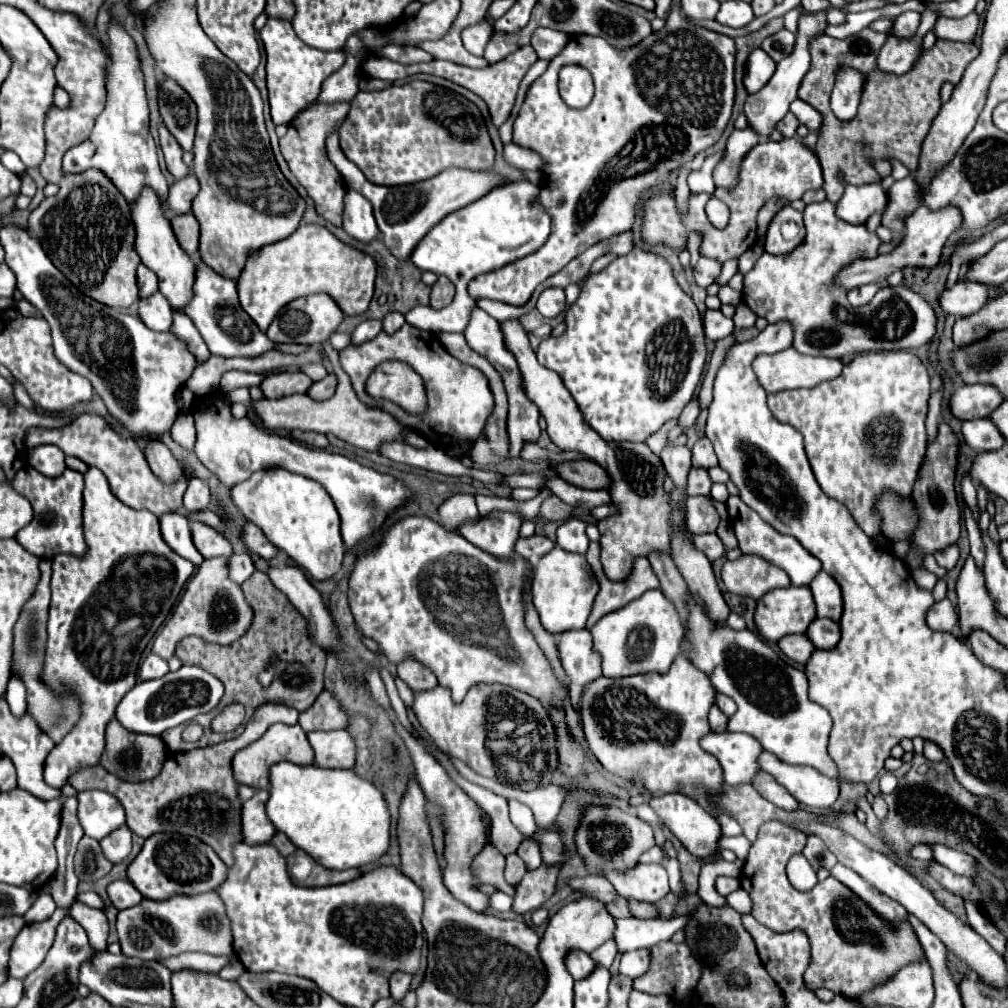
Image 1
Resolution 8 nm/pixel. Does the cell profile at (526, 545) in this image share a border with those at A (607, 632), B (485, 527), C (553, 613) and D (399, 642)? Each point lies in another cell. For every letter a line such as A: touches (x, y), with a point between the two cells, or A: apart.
A: apart
B: touches (514, 545)
C: touches (543, 555)
D: touches (524, 559)

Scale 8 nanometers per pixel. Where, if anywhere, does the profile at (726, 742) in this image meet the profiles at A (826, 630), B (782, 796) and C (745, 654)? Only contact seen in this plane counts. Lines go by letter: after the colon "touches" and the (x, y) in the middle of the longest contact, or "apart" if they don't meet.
A: apart
B: touches (755, 777)
C: touches (748, 734)

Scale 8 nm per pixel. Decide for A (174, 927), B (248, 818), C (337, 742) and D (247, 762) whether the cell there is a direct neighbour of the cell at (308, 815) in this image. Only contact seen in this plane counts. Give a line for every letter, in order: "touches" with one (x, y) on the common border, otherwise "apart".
A: apart
B: touches (265, 812)
C: touches (331, 768)
D: touches (282, 761)

